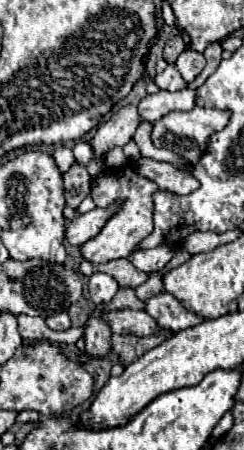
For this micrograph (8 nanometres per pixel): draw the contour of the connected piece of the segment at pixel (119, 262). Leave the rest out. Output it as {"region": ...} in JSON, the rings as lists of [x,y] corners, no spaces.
{"region":[[[116,259],[116,261],[102,263],[98,267],[98,271],[112,275],[122,287],[138,287],[138,285],[142,285],[150,277],[150,273],[138,271],[128,259]]]}

